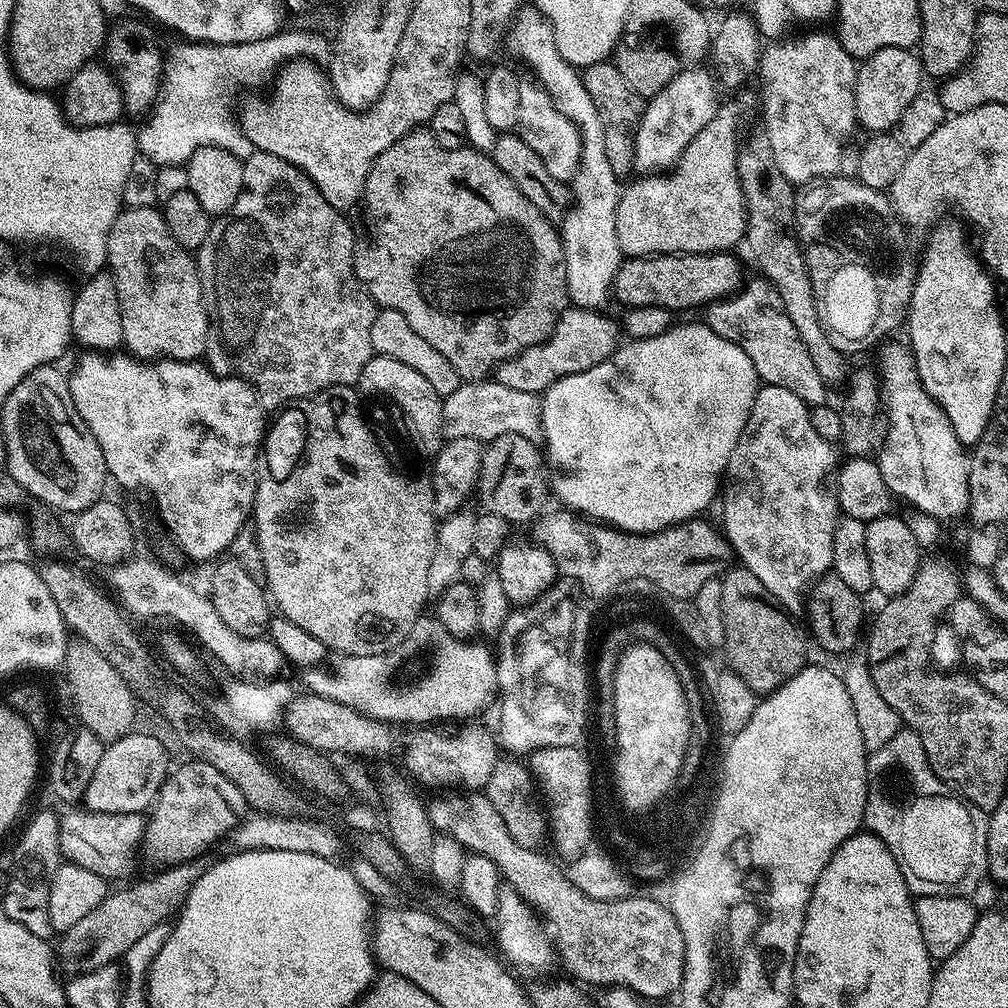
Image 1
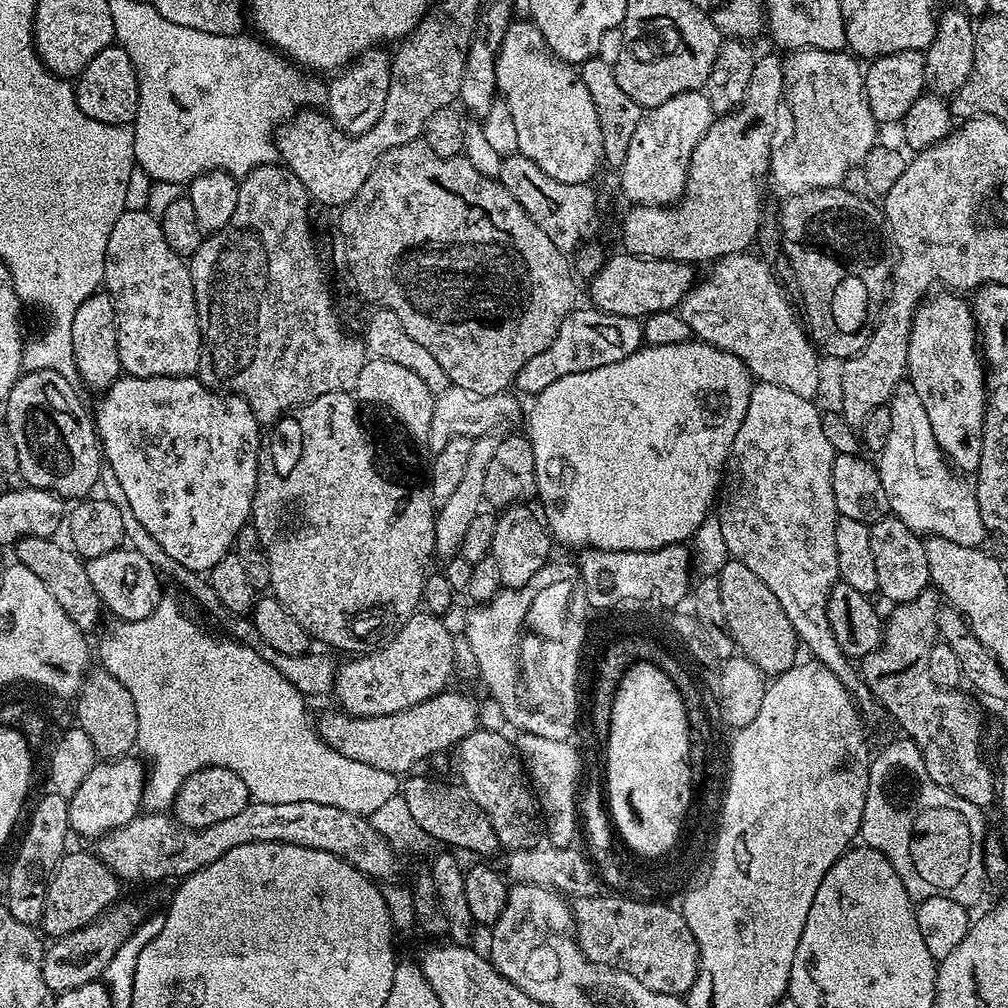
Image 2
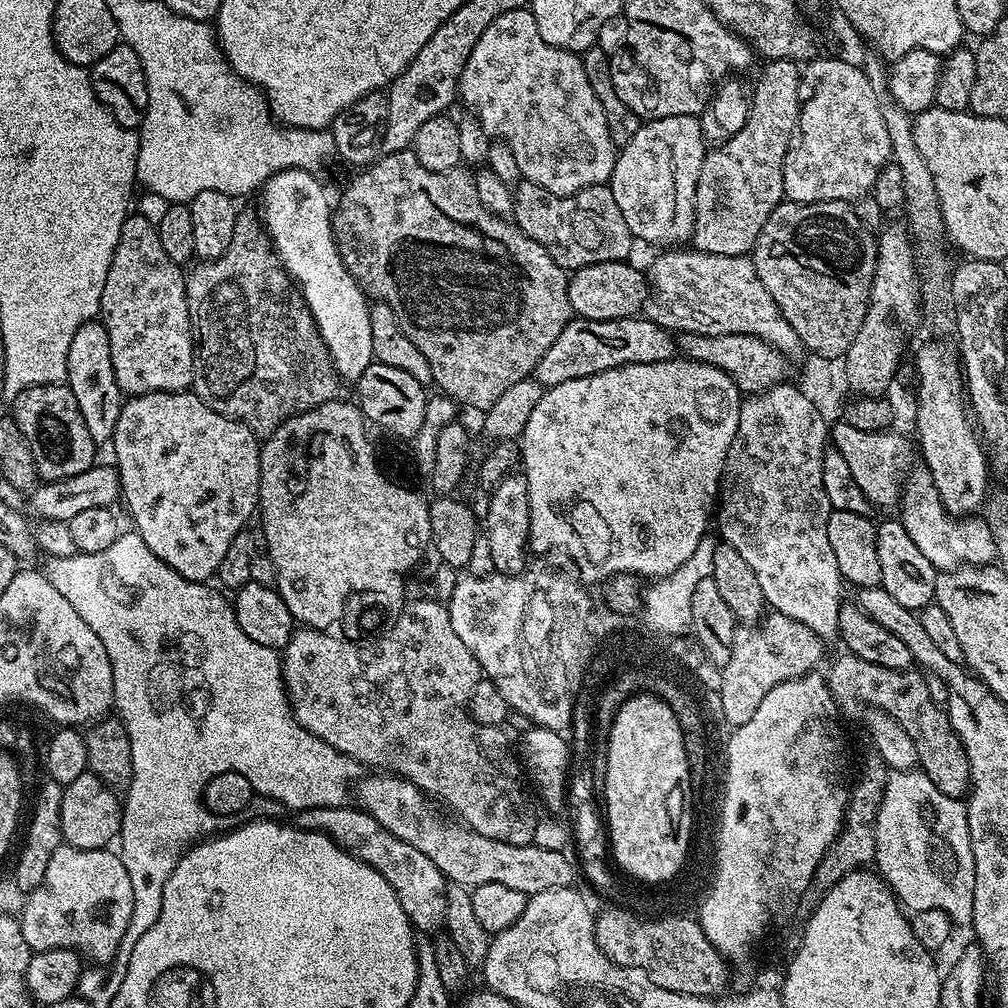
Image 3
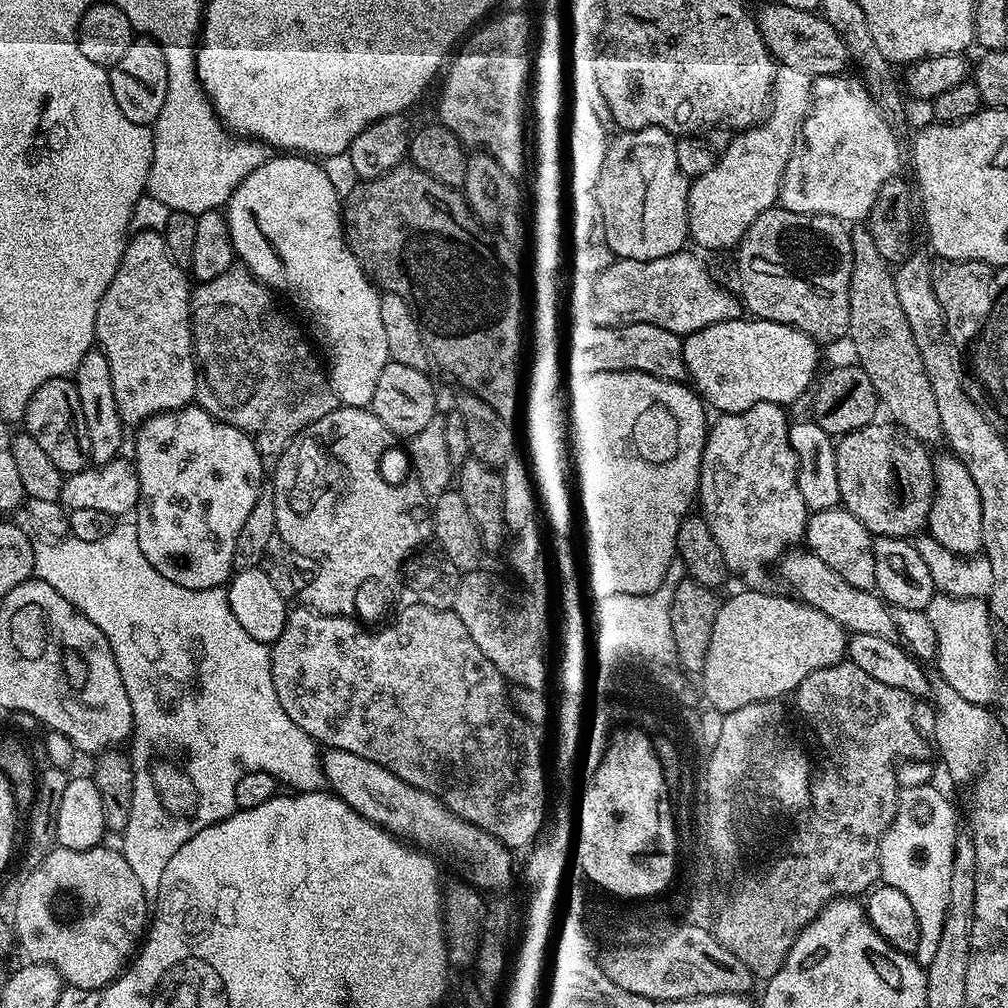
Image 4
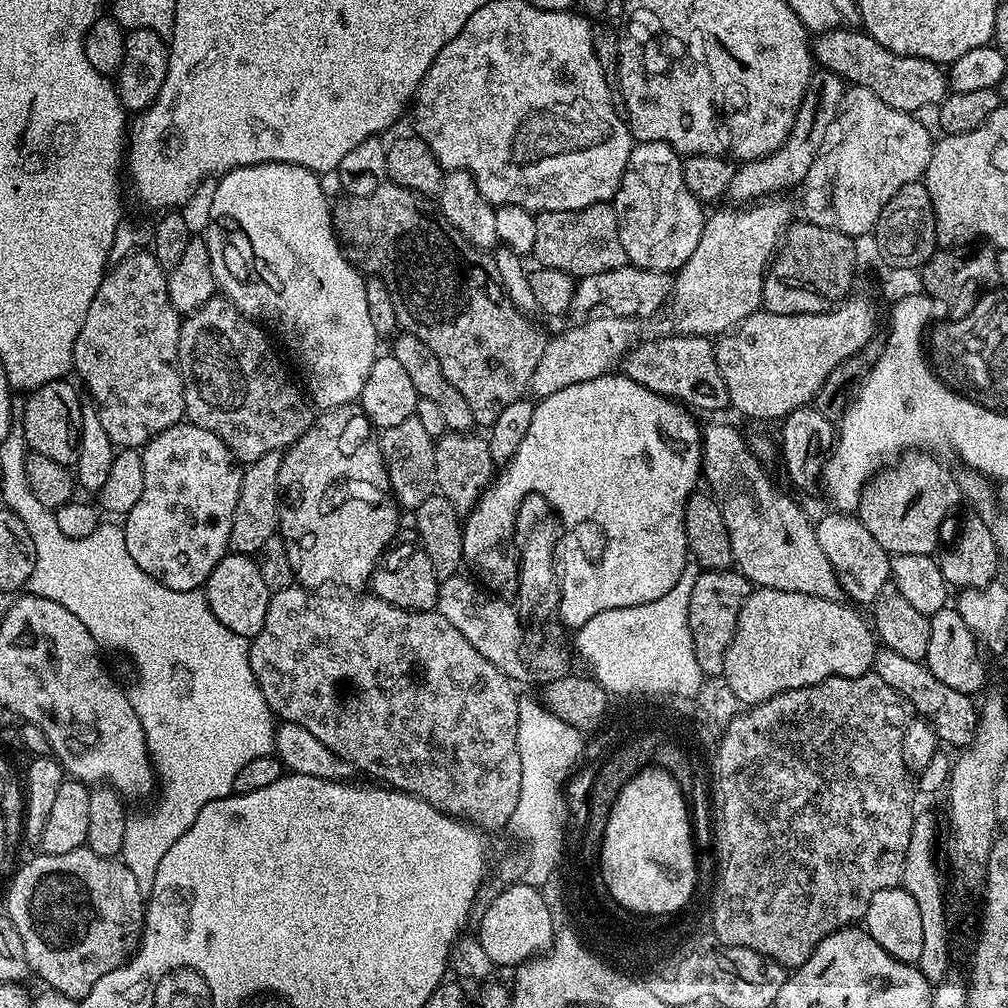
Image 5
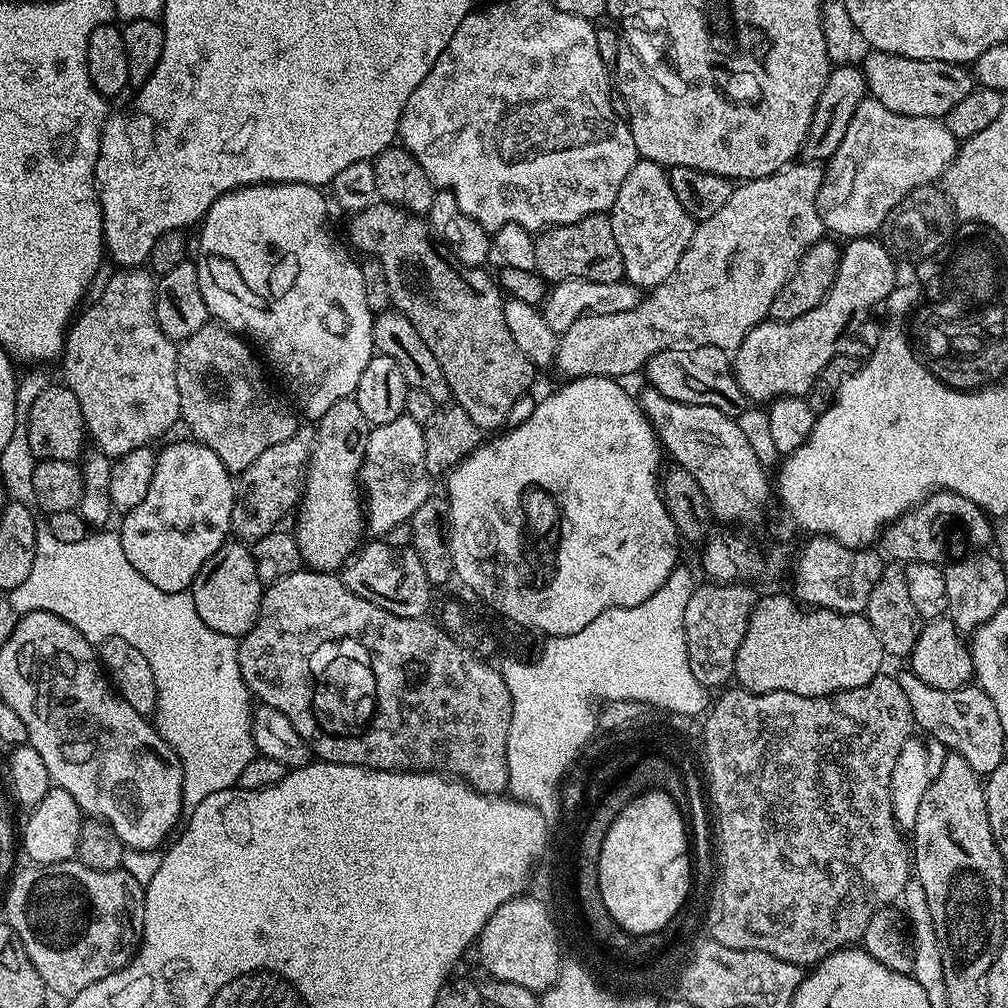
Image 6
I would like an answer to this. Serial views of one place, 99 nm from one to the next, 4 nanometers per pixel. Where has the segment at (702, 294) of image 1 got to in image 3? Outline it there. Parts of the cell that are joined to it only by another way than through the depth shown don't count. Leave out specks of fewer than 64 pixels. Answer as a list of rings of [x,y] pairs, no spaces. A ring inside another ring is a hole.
[[[611,260],[598,262],[585,268],[577,268],[571,273],[568,281],[568,297],[573,313],[581,320],[625,320],[628,316],[636,316],[648,300],[648,281],[643,271],[632,265],[632,262]]]

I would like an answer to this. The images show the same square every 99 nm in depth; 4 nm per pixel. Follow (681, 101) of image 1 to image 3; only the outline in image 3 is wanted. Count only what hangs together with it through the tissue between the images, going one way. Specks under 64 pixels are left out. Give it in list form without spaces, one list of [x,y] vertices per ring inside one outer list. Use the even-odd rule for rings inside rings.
[[[671,116],[641,123],[638,134],[619,149],[610,181],[614,202],[618,202],[618,210],[622,210],[622,218],[626,218],[632,237],[648,244],[664,244],[660,246],[680,246],[683,240],[685,243],[691,237],[696,221],[698,174],[705,155],[704,135],[697,117]]]

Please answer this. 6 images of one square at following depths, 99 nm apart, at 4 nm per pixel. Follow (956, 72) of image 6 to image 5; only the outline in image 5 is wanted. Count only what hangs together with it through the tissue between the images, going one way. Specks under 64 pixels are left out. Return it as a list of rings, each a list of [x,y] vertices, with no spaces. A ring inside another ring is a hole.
[[[832,28],[815,37],[812,54],[821,69],[838,74],[849,85],[878,94],[878,98],[882,98],[886,106],[894,106],[894,110],[916,114],[919,108],[928,108],[931,104],[932,107],[939,106],[944,101],[950,89],[945,69],[941,65],[917,56],[894,54],[874,42],[867,32],[847,32],[846,28]]]

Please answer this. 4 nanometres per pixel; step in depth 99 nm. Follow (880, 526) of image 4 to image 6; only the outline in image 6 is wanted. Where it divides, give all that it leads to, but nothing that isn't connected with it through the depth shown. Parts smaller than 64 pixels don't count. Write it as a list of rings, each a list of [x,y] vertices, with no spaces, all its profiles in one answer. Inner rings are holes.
[[[937,490],[927,496],[921,504],[917,504],[911,512],[905,512],[892,524],[887,525],[878,537],[878,548],[889,561],[901,566],[914,562],[930,562],[940,564],[944,556],[944,543],[948,540],[948,531],[952,524],[964,524],[964,532],[973,544],[973,549],[984,550],[993,543],[994,524],[986,515],[984,509],[974,502],[962,498],[957,492]]]

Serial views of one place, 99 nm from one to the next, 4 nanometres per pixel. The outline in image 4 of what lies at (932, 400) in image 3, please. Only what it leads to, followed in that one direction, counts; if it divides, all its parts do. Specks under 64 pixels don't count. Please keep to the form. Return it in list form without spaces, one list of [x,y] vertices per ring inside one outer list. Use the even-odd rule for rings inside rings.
[[[950,454],[952,456],[936,456],[934,467],[937,477],[937,495],[932,499],[932,513],[928,515],[928,524],[930,530],[934,532],[933,539],[943,545],[944,548],[950,550],[959,556],[967,556],[969,558],[977,555],[984,548],[984,527],[982,526],[982,494],[978,492],[978,486],[972,477],[972,471],[969,470],[967,464],[960,459],[959,455]]]

